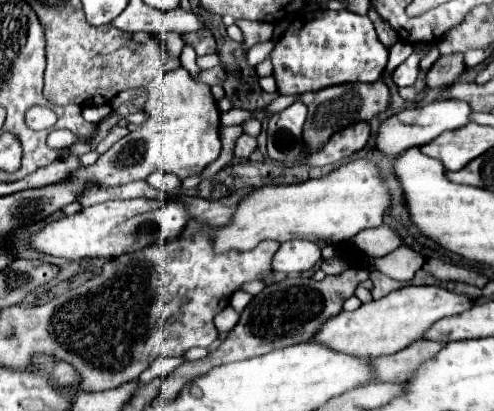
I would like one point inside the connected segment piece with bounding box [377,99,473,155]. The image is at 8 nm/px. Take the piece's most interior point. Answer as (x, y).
(411, 127)

